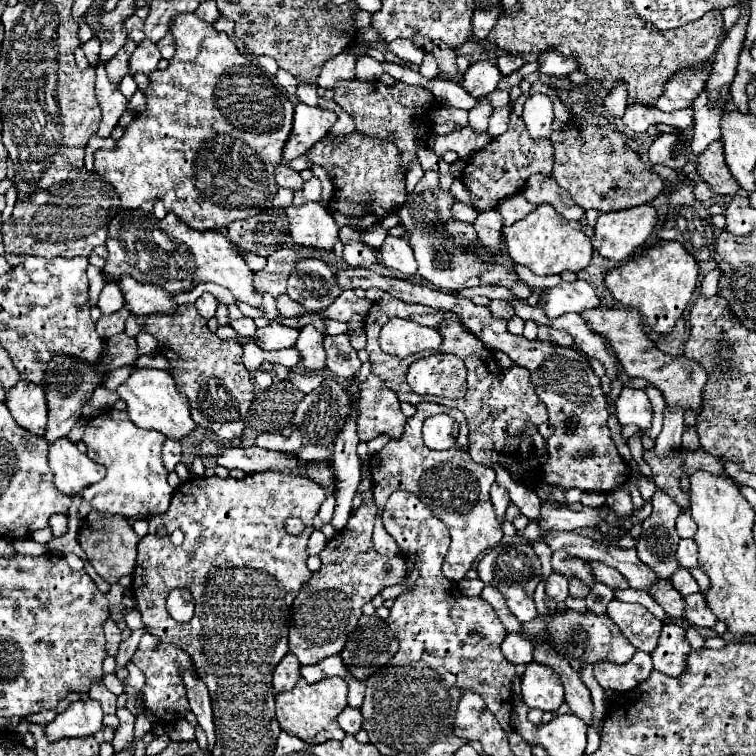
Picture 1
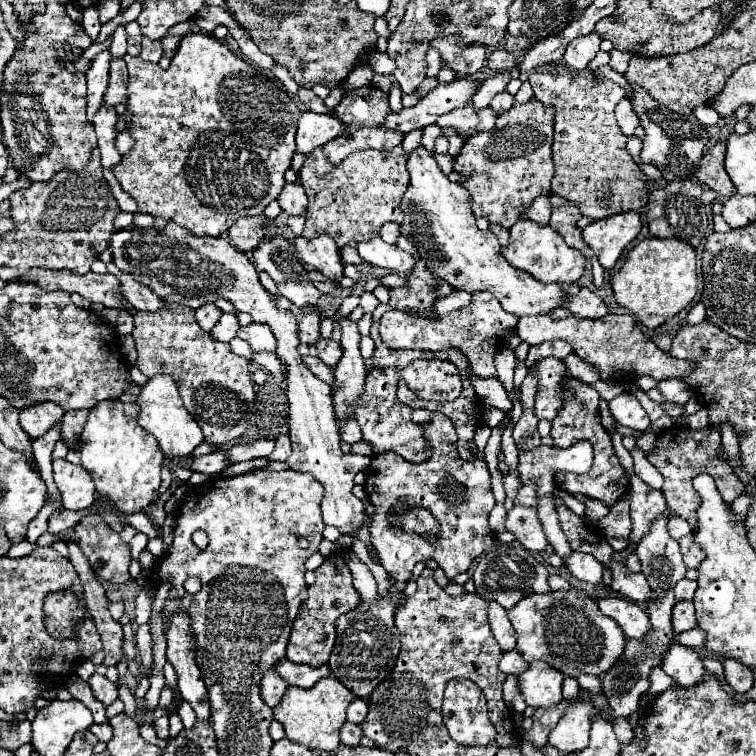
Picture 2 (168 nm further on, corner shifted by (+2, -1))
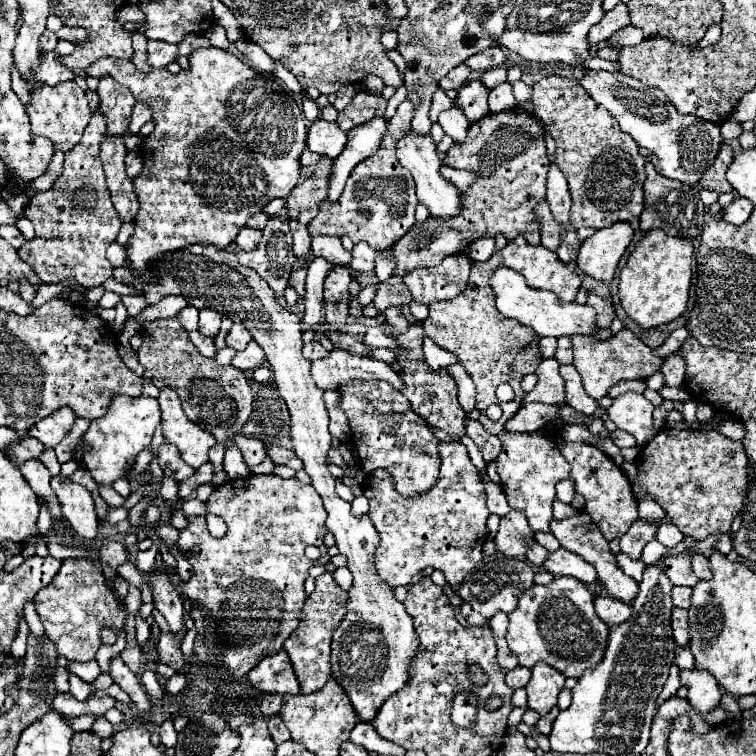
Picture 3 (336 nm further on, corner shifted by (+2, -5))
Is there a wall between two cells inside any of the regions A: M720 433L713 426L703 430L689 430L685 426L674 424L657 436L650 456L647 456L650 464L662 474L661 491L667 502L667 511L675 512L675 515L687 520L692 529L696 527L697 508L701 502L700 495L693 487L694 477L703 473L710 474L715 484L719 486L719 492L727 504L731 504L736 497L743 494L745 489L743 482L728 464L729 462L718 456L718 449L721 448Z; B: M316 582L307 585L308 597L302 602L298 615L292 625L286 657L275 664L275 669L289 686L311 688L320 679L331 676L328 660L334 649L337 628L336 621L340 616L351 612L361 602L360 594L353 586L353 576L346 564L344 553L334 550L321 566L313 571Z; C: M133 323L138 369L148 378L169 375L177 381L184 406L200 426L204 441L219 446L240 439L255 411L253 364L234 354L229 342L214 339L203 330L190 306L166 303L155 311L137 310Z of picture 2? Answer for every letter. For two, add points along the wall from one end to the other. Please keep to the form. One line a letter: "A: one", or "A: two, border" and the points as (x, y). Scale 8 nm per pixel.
A: one
B: two, border (286, 657), (297, 663), (312, 667), (326, 664)
C: one

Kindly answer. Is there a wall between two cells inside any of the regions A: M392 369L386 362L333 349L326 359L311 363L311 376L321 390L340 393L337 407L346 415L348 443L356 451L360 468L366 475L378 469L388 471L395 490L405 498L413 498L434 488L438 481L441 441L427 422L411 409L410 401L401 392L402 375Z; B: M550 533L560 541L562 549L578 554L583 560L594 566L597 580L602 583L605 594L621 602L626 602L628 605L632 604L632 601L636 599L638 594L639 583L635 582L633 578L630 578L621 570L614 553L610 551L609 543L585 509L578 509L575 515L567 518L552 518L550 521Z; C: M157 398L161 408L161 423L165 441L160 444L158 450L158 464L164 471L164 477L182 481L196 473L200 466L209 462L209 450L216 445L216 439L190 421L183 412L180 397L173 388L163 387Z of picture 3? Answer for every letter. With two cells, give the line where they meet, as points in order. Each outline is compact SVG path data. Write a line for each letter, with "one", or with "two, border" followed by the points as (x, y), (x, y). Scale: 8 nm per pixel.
A: two, border (337, 390), (344, 381), (359, 378), (362, 380), (380, 379), (400, 391)
B: one
C: two, border (165, 441), (172, 444), (178, 451), (179, 456), (188, 465), (196, 469)

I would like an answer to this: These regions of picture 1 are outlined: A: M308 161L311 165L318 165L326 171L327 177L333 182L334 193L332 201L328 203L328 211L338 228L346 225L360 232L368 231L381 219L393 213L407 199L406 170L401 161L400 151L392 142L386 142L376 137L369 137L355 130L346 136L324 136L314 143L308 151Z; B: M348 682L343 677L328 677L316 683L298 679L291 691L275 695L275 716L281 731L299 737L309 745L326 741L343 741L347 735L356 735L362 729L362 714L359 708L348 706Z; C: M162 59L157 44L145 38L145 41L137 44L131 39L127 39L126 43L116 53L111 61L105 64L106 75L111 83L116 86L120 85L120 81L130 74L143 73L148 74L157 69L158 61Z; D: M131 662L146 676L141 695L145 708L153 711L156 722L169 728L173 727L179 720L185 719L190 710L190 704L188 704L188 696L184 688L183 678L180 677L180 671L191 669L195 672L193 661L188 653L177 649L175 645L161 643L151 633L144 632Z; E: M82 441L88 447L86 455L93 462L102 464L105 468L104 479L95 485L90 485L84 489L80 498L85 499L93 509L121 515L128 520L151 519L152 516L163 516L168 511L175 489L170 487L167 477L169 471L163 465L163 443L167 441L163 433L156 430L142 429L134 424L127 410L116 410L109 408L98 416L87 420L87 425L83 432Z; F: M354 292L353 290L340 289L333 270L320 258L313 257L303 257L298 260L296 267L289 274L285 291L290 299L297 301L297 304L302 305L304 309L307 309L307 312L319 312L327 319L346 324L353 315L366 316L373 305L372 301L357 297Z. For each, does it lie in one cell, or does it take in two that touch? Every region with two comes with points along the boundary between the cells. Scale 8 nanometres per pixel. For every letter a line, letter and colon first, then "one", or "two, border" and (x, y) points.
A: one
B: two, border (347, 705), (336, 718), (337, 724), (347, 733)
C: two, border (137, 44), (130, 55), (129, 72)
D: one
E: one
F: two, border (343, 290), (335, 301), (320, 313)

